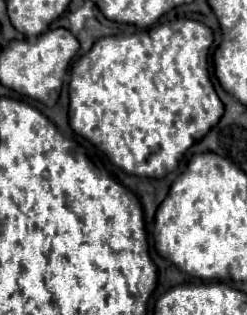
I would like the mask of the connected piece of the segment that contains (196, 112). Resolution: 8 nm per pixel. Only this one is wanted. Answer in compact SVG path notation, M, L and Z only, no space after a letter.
M177 19L177 21L169 21L163 25L155 25L151 29L145 29L141 33L129 35L129 37L103 37L99 41L95 41L95 45L83 55L79 57L73 67L71 67L71 81L69 81L69 123L73 127L73 131L81 137L85 137L87 141L91 141L95 147L99 147L111 161L113 165L117 165L119 169L123 169L129 175L137 175L137 177L165 177L167 173L171 173L183 153L199 139L203 139L207 135L207 131L211 127L215 127L215 121L219 121L219 117L223 115L223 103L219 101L213 83L209 79L209 71L207 71L207 59L209 59L209 47L213 43L213 33L207 25L199 23L199 21L191 21L191 19Z

